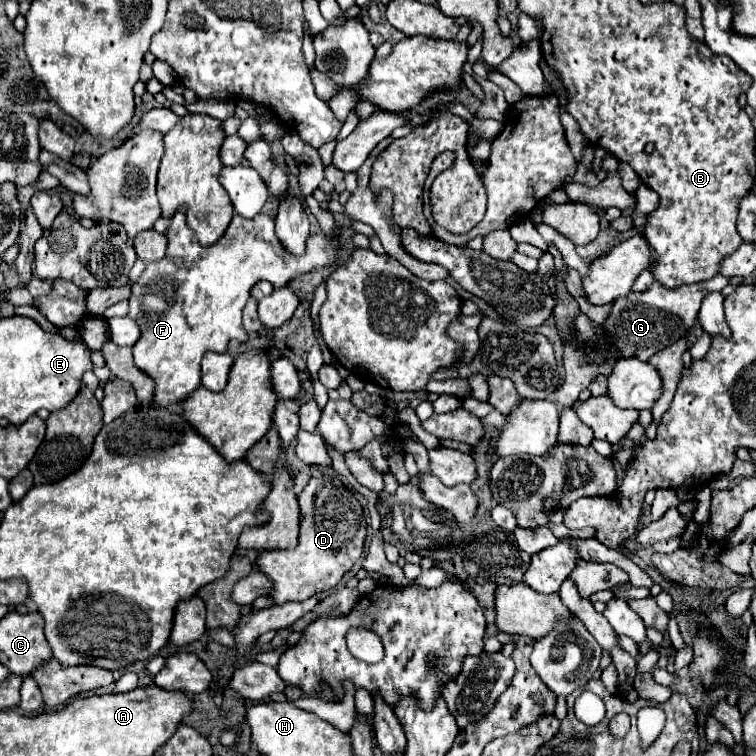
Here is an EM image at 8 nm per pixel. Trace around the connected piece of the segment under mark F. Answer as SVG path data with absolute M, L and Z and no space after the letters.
M178 212L172 218L170 228L166 230L168 236L168 250L166 256L158 262L150 262L138 282L132 286L130 296L130 318L138 322L142 328L142 340L134 344L134 362L138 368L144 368L146 374L156 380L156 394L154 404L158 408L168 408L188 394L192 394L200 386L200 358L204 352L226 352L230 340L246 342L248 334L242 328L242 310L250 296L250 290L256 282L268 280L274 286L286 286L294 278L308 274L316 268L332 266L340 258L340 238L338 232L334 236L326 236L324 232L312 232L306 240L306 252L302 256L290 254L274 232L274 214L260 212L254 220L234 216L228 230L222 234L218 242L212 246L202 246L198 236L188 228L186 216Z

